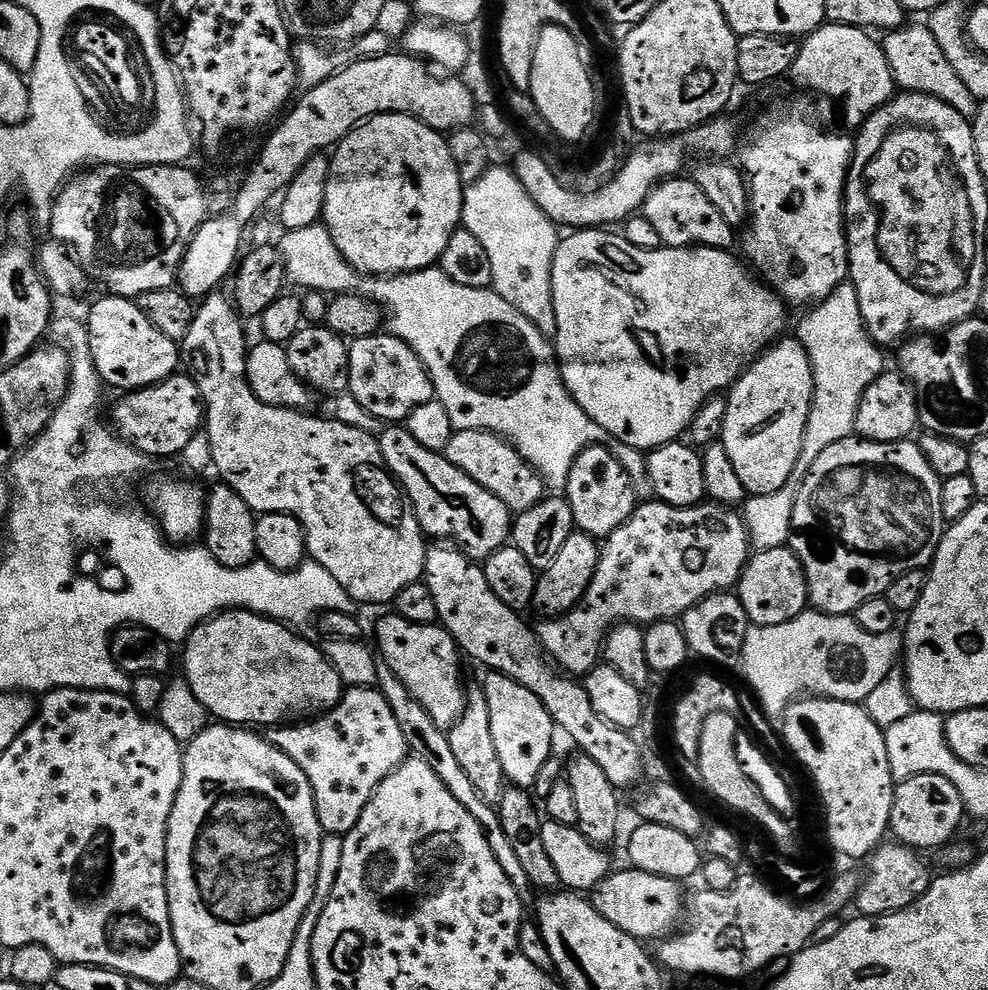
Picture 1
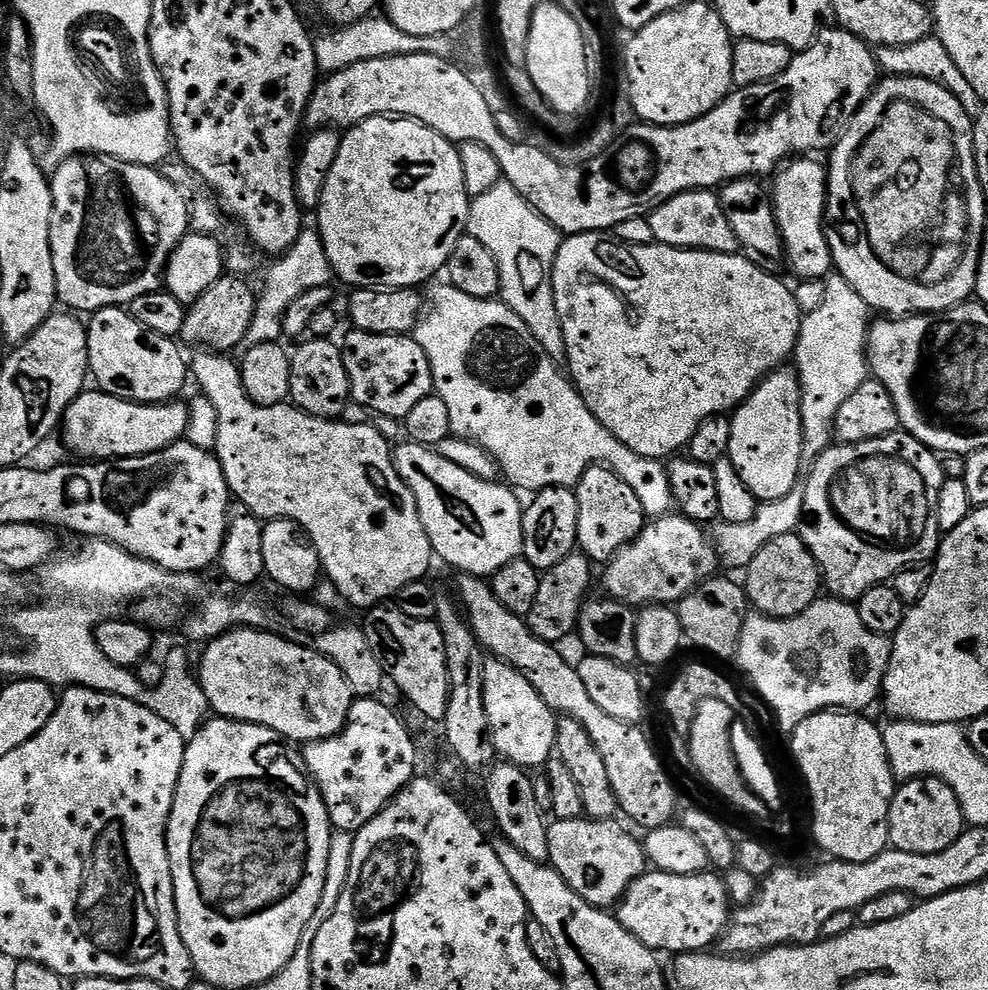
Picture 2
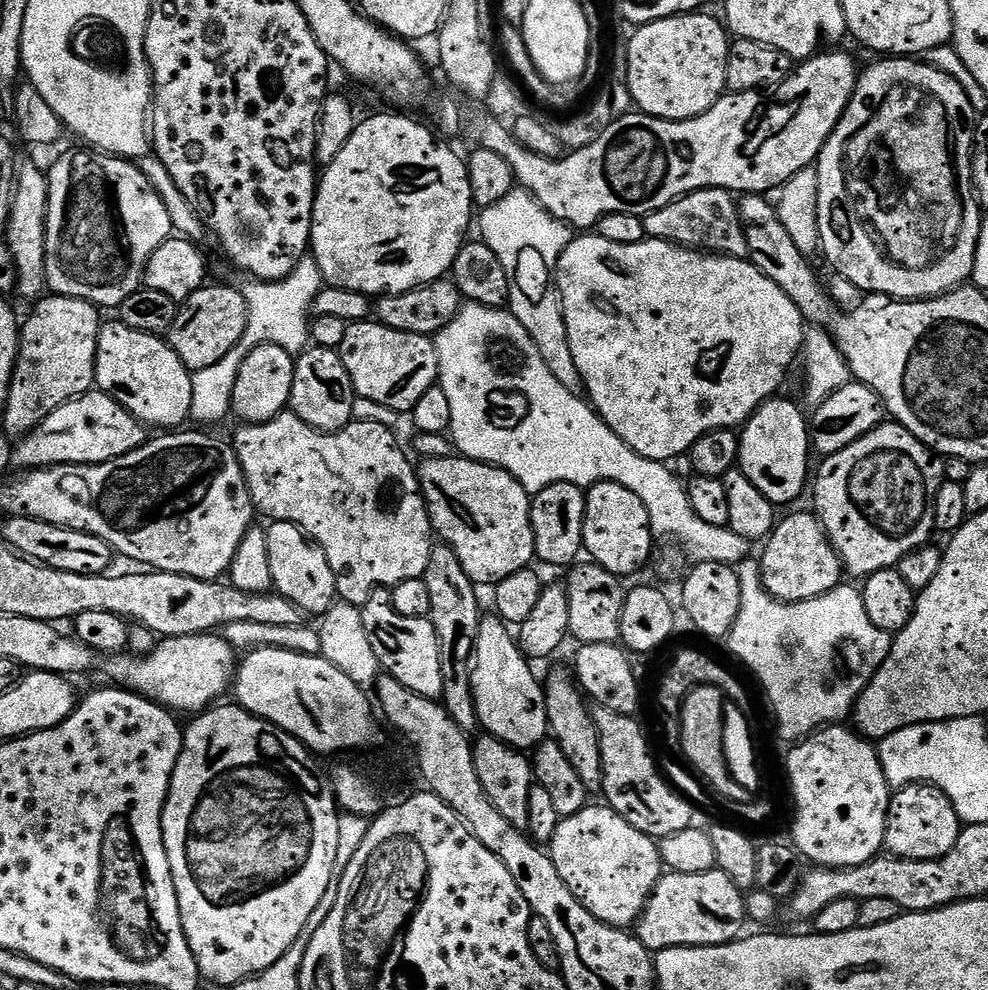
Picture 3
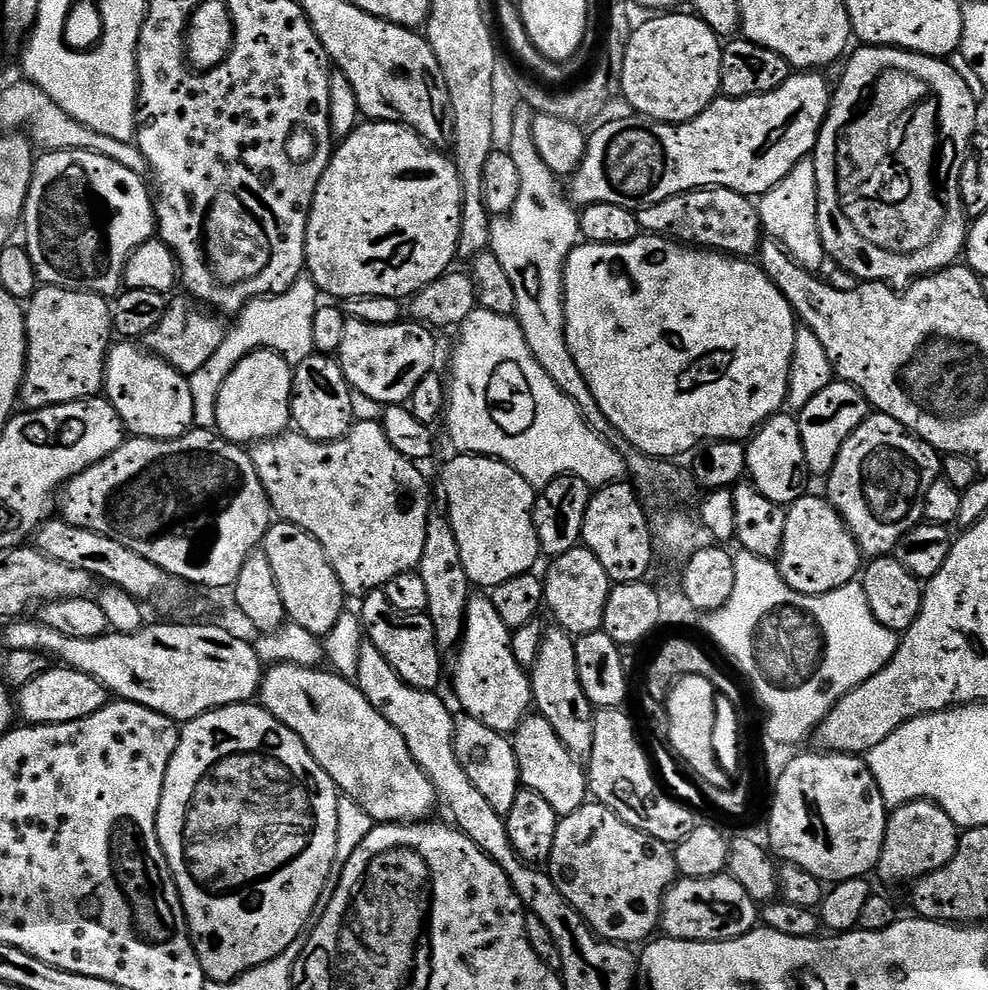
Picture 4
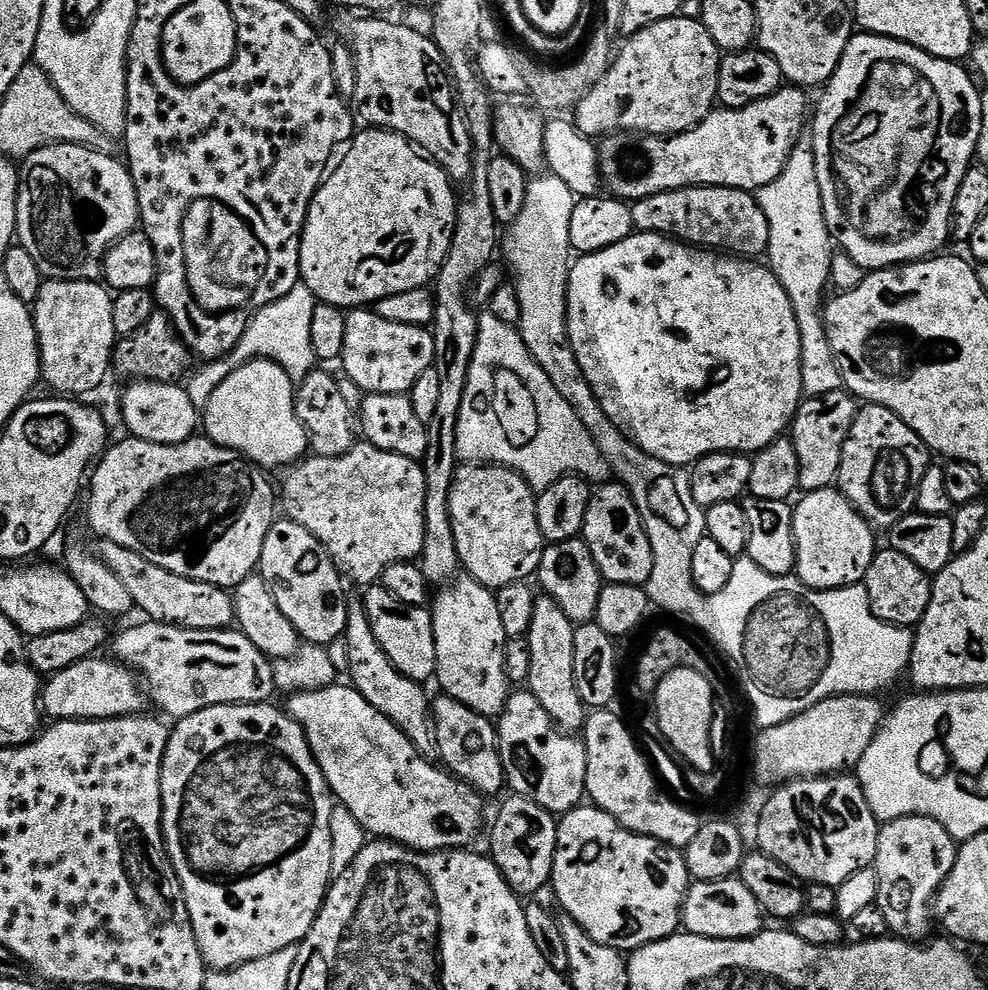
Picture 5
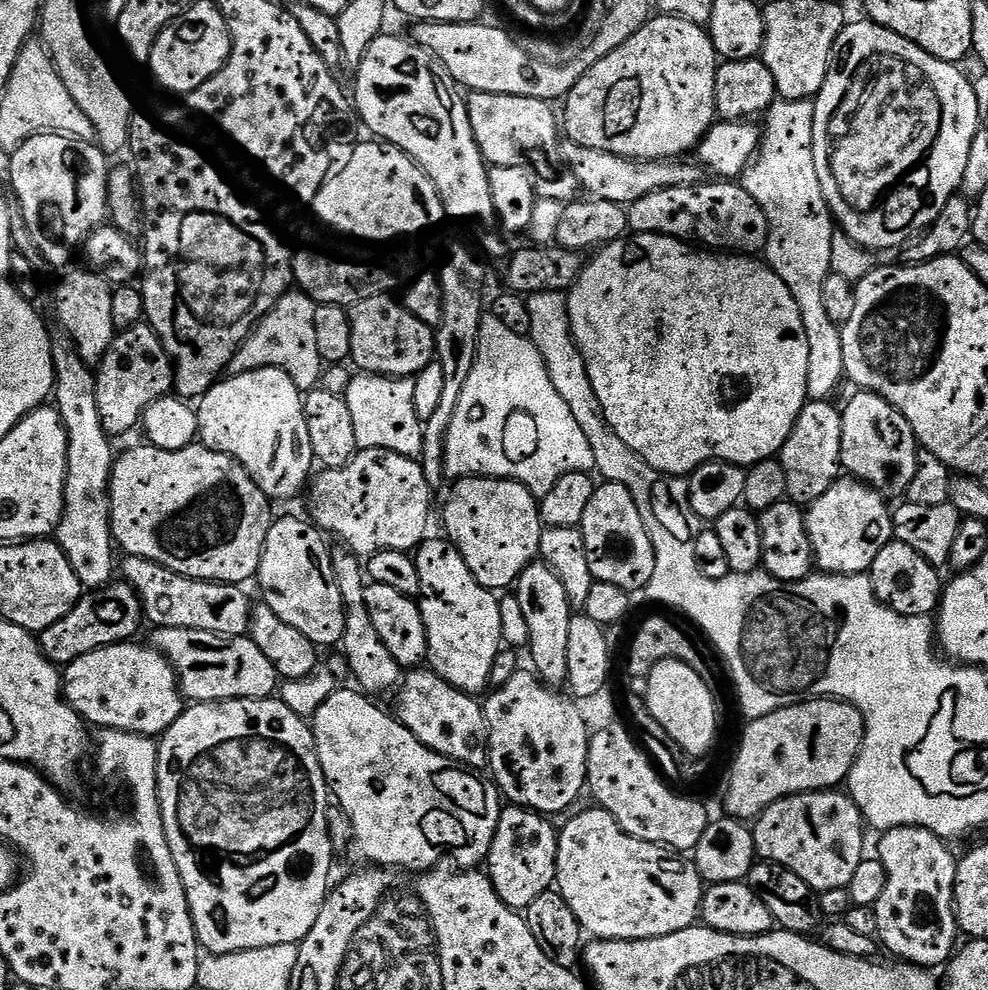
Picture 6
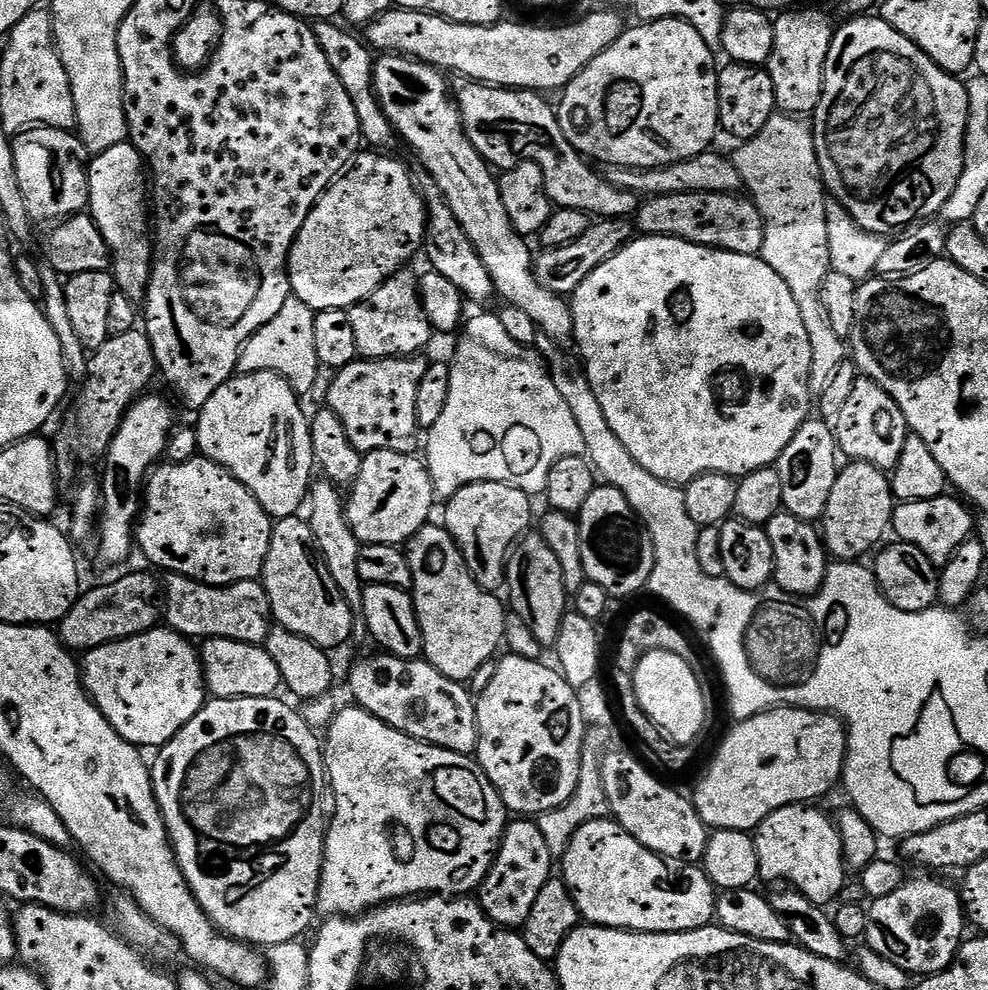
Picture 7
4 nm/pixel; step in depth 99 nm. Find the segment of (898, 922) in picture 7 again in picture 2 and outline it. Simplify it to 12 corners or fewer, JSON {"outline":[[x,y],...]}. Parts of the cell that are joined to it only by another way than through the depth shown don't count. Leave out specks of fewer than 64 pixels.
{"outline":[[938,776],[892,796],[888,843],[938,854],[966,831],[962,806]]}

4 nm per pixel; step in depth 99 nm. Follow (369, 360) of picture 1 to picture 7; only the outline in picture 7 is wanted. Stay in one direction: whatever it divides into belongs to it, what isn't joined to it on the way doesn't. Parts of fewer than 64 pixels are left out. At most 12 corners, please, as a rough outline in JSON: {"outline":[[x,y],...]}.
{"outline":[[395,272],[347,309],[357,357],[415,356],[434,339],[420,285]]}

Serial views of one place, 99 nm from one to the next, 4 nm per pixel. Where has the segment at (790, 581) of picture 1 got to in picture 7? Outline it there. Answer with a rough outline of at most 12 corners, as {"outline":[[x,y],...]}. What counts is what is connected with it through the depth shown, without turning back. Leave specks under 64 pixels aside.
{"outline":[[861,460],[822,517],[829,557],[856,562],[889,535],[892,482]]}

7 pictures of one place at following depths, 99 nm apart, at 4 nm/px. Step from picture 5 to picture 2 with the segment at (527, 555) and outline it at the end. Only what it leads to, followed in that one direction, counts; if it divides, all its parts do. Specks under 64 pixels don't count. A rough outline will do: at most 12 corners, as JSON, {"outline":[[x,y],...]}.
{"outline":[[397,443],[437,561],[490,578],[524,550],[522,500]]}

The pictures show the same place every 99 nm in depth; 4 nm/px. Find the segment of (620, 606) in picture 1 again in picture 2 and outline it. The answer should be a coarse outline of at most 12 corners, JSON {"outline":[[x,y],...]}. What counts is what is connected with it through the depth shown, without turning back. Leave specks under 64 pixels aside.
{"outline":[[649,519],[607,561],[603,591],[672,606],[718,568],[695,520]]}

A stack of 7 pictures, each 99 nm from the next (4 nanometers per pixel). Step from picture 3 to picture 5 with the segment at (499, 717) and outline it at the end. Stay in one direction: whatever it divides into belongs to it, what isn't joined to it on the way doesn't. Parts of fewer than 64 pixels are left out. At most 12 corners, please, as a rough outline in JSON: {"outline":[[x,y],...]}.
{"outline":[[460,574],[430,604],[435,683],[489,718],[510,695],[495,591]]}

